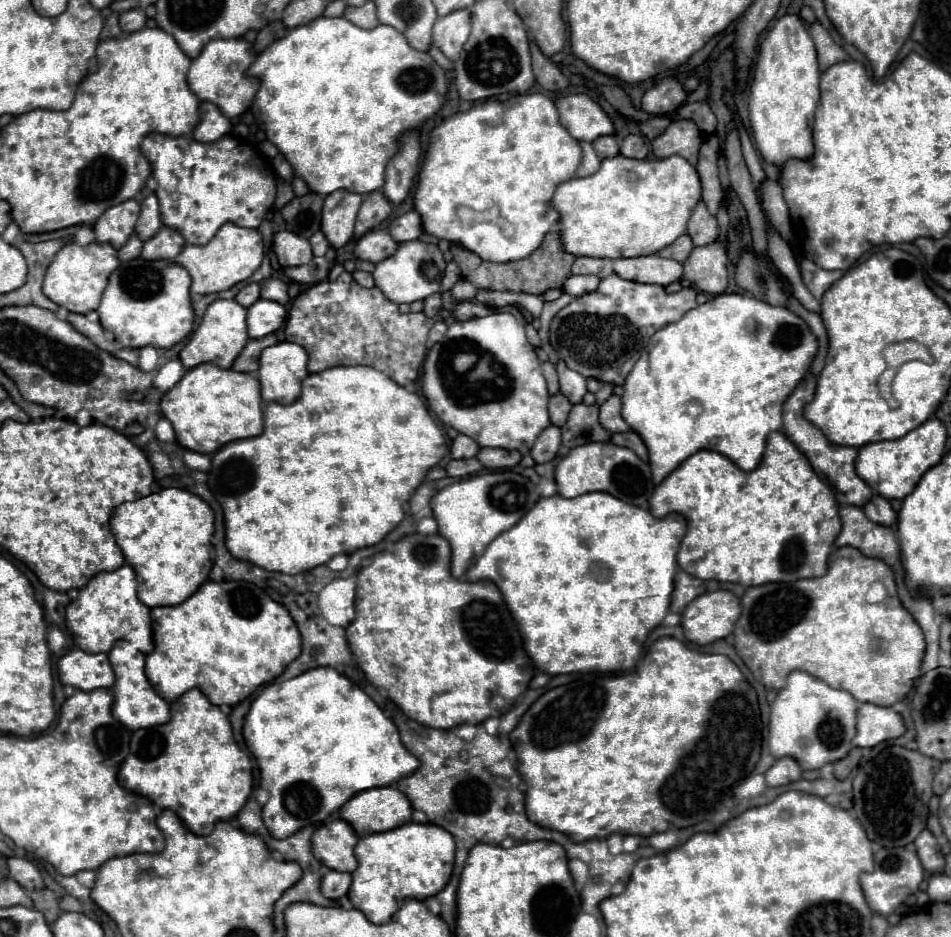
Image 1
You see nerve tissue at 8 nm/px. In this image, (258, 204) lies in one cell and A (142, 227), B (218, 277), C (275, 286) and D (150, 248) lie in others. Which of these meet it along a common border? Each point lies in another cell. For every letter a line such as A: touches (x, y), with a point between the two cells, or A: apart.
A: touches (158, 208)
B: touches (219, 229)
C: apart
D: touches (177, 231)

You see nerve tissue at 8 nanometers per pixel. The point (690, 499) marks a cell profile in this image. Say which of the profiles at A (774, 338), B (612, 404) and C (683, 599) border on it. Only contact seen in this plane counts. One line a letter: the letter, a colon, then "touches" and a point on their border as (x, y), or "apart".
A: touches (725, 457)
B: apart
C: touches (692, 575)

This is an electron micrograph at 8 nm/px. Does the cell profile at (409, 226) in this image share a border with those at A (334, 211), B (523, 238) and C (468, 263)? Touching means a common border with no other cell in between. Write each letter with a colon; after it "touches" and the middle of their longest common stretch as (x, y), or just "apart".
A: apart
B: touches (420, 218)
C: apart

